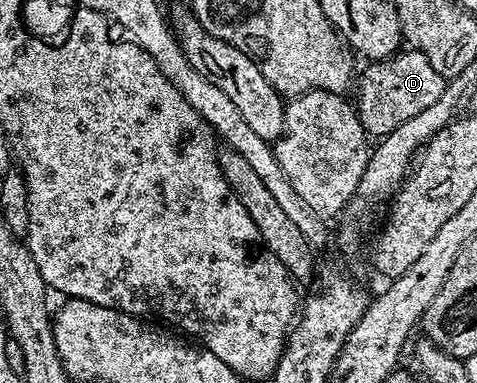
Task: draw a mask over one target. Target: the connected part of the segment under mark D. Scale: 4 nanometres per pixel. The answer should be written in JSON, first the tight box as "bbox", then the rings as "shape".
{"bbox":[355,50,447,137],"shape":[[[398,50],[383,60],[374,60],[364,66],[361,77],[357,76],[355,80],[355,107],[361,125],[370,137],[385,137],[403,122],[415,119],[444,93],[447,85],[446,77],[441,76],[439,70],[435,70],[435,66],[416,50]]]}

